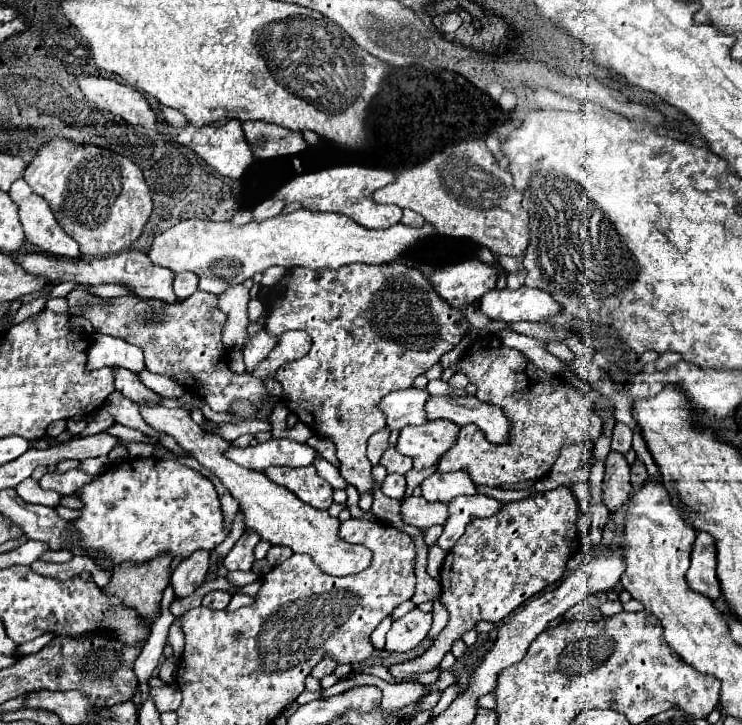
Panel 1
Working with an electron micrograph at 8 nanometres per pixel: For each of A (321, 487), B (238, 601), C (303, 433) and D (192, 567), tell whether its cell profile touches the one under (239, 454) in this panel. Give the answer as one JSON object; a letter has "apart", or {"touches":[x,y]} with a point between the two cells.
{"A":{"touches":[288,466]},"B":"apart","C":{"touches":[297,440]},"D":"apart"}

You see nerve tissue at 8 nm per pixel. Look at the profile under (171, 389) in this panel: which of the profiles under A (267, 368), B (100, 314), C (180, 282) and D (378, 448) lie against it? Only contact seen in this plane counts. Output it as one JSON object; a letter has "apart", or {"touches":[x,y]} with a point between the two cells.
{"A":"apart","B":{"touches":[167,376]},"C":"apart","D":"apart"}

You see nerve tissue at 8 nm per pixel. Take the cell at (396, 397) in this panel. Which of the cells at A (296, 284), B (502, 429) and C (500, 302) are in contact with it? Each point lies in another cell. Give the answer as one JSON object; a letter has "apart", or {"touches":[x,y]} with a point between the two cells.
{"A":{"touches":[385,396]},"B":{"touches":[424,408]},"C":"apart"}

